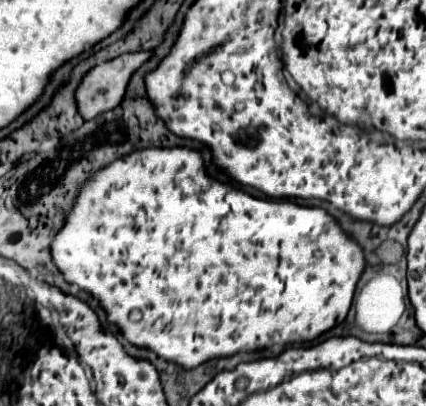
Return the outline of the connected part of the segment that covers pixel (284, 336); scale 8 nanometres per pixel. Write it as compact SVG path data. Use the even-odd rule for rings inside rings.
M182 147L134 151L132 155L126 155L110 163L102 171L98 171L80 191L70 217L66 217L64 229L54 237L52 257L56 267L64 273L64 277L70 283L76 283L78 287L90 291L94 297L100 299L102 307L108 313L108 321L116 323L122 335L132 345L148 347L156 351L160 357L164 357L166 361L180 363L188 369L198 367L212 357L234 355L242 349L252 351L252 349L264 349L278 343L294 343L294 341L318 337L320 333L332 329L336 323L344 321L354 297L356 283L364 271L364 255L360 245L352 241L346 233L342 233L340 227L334 223L334 217L330 217L326 211L318 207L300 207L290 201L258 199L228 183L210 179L204 171L200 153L192 149L182 149ZM132 311L138 311L140 319L130 319Z

